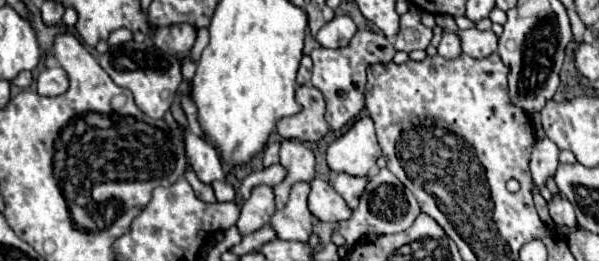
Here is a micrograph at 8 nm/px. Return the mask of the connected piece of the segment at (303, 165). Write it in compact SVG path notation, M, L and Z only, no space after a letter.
M282 140L282 148L280 148L280 162L286 168L288 176L282 184L274 186L274 194L276 194L276 208L284 208L288 194L290 194L290 186L298 180L312 180L314 178L314 166L316 166L316 158L314 152L300 140Z

